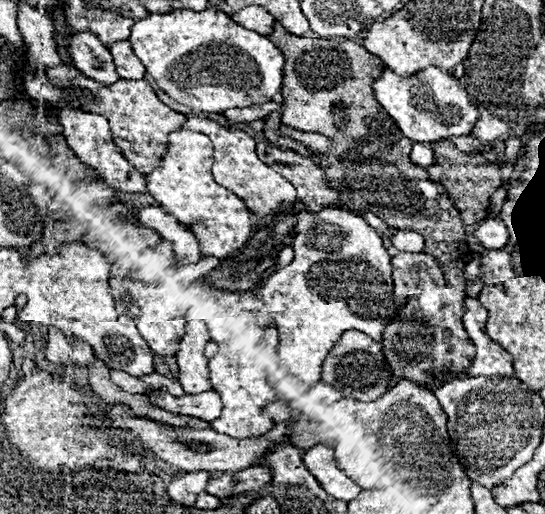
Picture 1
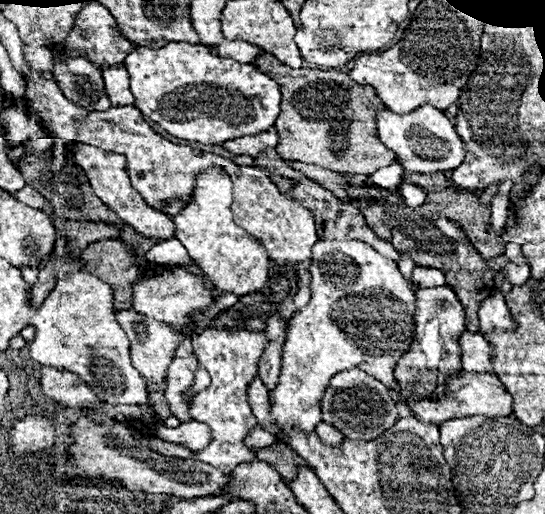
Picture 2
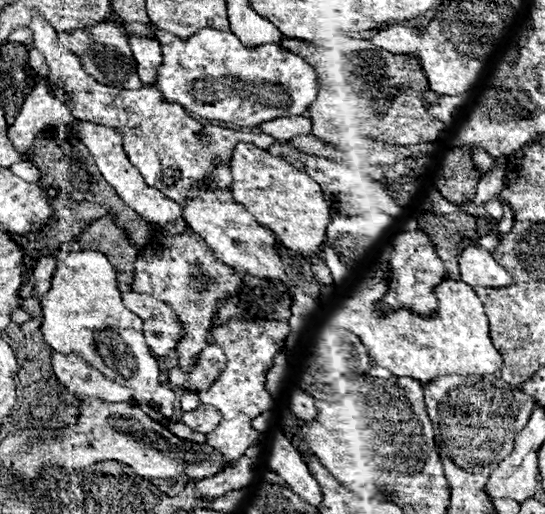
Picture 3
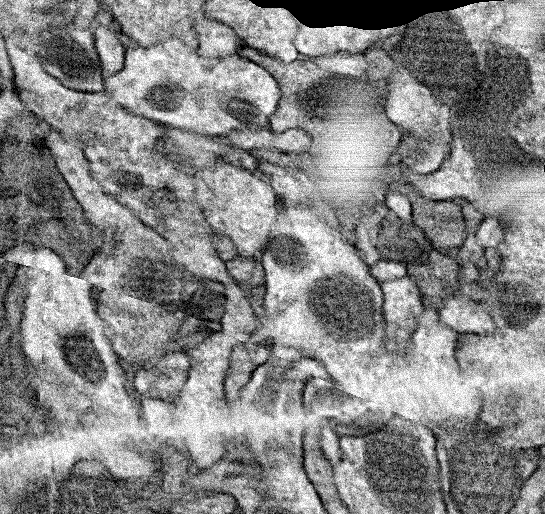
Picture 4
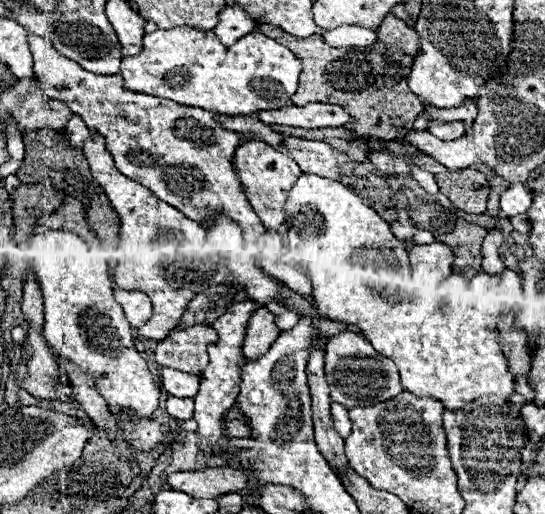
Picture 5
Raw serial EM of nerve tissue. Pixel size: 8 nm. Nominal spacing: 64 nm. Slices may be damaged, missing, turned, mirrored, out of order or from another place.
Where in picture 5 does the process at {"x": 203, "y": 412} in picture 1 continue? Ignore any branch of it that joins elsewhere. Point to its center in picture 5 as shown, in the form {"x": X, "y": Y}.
{"x": 182, "y": 409}

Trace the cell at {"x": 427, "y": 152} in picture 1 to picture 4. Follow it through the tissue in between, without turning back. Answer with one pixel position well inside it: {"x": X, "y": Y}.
{"x": 398, "y": 203}

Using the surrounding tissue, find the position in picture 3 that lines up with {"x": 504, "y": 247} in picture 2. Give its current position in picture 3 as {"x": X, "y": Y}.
{"x": 477, "y": 195}

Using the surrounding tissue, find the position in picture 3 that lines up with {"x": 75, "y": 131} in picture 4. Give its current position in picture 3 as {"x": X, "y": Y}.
{"x": 112, "y": 127}

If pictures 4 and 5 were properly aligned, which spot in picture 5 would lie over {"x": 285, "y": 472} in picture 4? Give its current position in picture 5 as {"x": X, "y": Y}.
{"x": 295, "y": 445}

